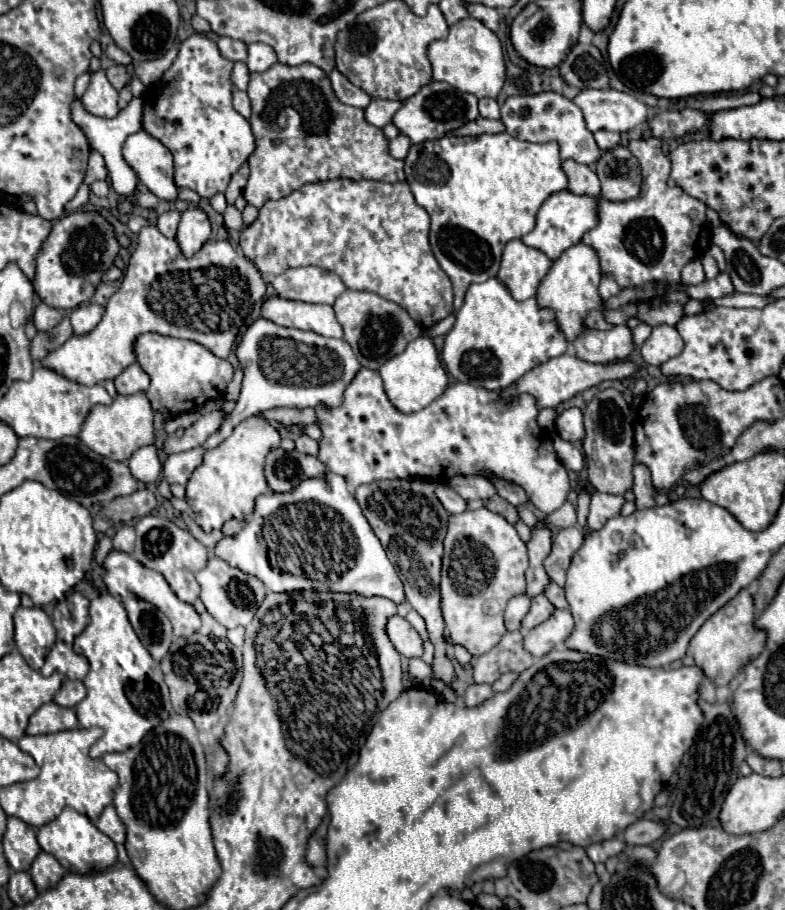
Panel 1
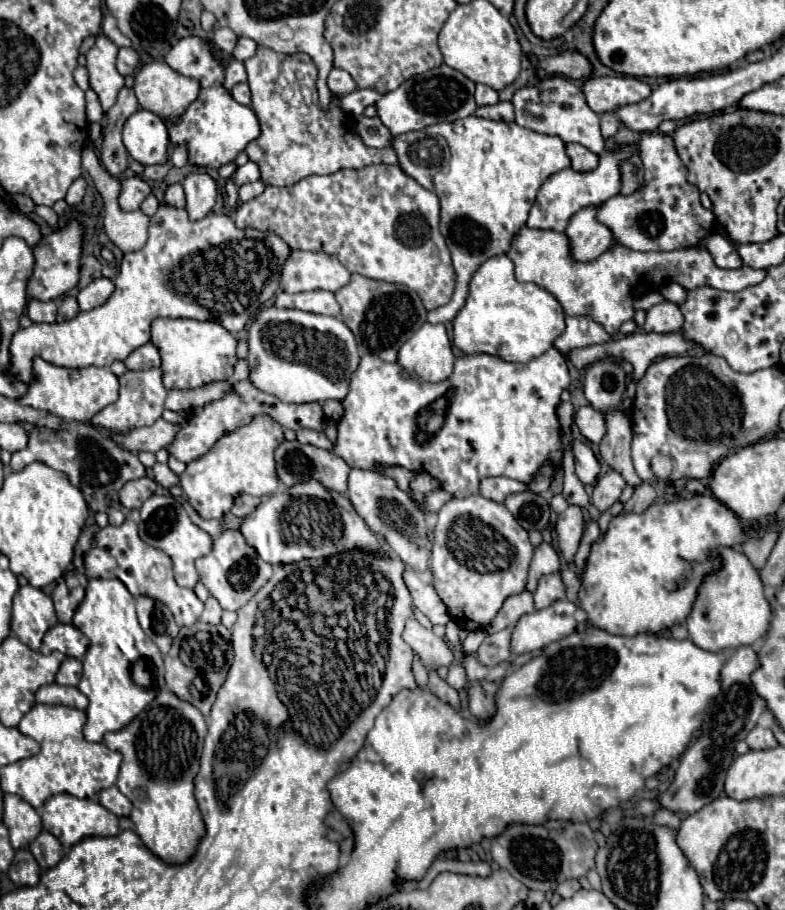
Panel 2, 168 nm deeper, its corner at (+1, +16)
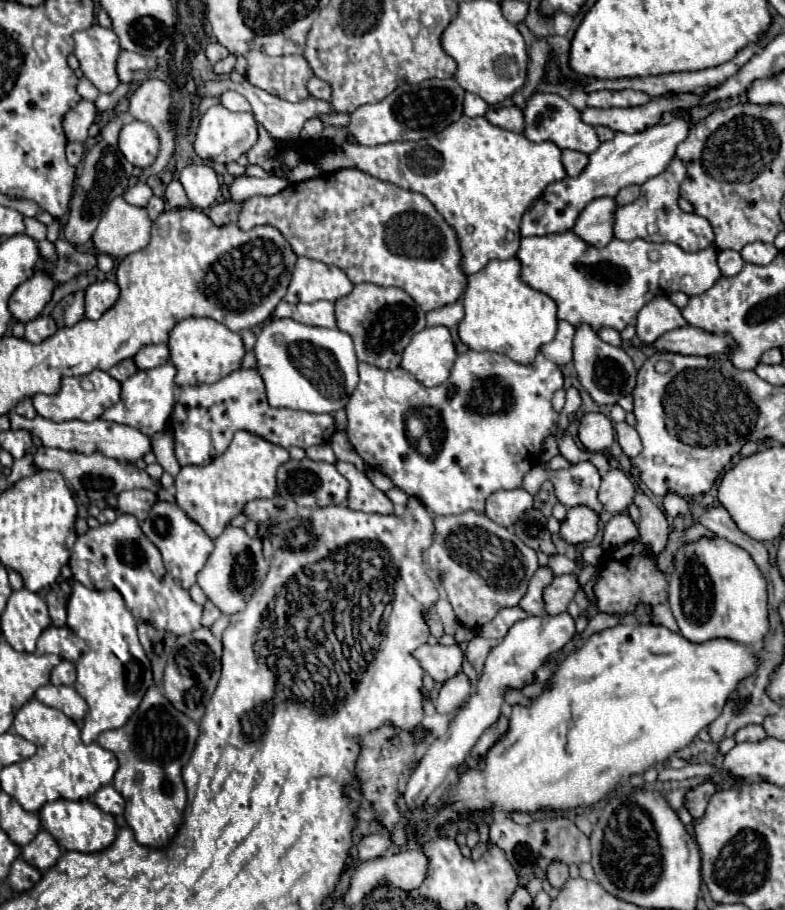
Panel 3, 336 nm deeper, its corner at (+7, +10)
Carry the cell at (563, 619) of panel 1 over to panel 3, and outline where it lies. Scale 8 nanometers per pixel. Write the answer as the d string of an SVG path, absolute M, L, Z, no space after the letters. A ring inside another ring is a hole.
M567 612L557 616L551 614L527 616L509 630L509 634L489 652L475 690L465 700L465 704L455 712L447 732L427 748L425 756L417 762L415 770L411 772L403 792L403 800L409 810L415 812L425 808L427 798L435 792L435 788L439 788L445 782L447 772L457 770L469 756L471 748L477 744L477 738L483 734L483 730L487 730L497 722L497 718L501 716L505 694L523 690L525 686L533 684L535 672L545 664L545 660L551 654L559 652L567 642L571 642L573 636L575 636L575 620Z

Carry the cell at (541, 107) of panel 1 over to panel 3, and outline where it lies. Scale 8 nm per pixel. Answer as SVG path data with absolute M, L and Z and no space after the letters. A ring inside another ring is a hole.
M545 92L533 94L533 98L527 102L523 114L525 114L525 136L533 142L551 140L561 150L569 148L569 150L577 150L577 152L583 152L583 154L595 152L597 146L601 144L597 134L595 134L595 128L581 122L579 110L573 108L565 98L561 98L557 94L545 94Z

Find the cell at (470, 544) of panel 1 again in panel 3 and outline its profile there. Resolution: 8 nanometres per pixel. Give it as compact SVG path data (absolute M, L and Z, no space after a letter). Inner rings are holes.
M471 510L457 514L457 516L437 516L435 518L435 542L427 550L427 562L437 572L439 580L441 580L441 588L447 594L457 620L463 626L469 626L473 630L491 622L501 608L517 606L519 600L527 592L531 576L539 568L537 552L533 548L525 546L513 532L509 532L503 526L497 526L485 514L477 514Z

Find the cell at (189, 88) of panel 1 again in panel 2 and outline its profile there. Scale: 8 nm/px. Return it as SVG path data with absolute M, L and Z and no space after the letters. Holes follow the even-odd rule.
M199 36L181 38L165 56L165 62L179 74L199 80L201 92L195 104L189 104L187 112L175 120L175 124L167 124L171 146L185 146L189 154L189 164L207 166L217 170L223 164L235 160L235 156L245 150L245 146L259 136L259 122L255 112L249 106L235 102L225 84L225 68L221 62L223 52L213 50L213 40L205 40Z

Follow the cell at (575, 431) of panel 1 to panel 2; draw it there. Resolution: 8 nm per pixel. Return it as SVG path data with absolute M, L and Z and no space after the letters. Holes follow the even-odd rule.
M583 406L575 412L575 424L579 432L593 444L599 444L601 438L605 436L605 420L603 416L593 410L591 406Z

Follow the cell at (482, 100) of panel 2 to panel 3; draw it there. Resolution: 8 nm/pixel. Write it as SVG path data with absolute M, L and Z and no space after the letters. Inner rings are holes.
M465 94L465 100L463 100L463 114L469 116L469 118L475 118L475 116L483 116L487 112L487 104L477 96L477 94Z

